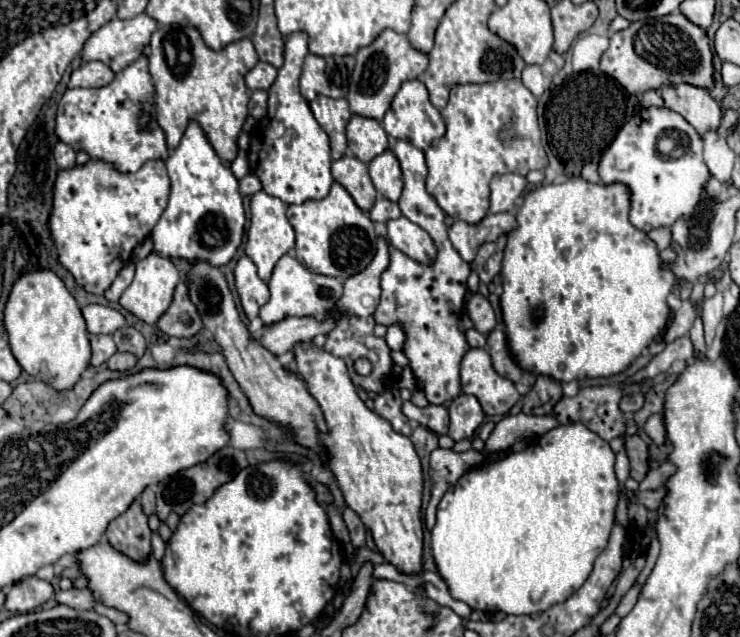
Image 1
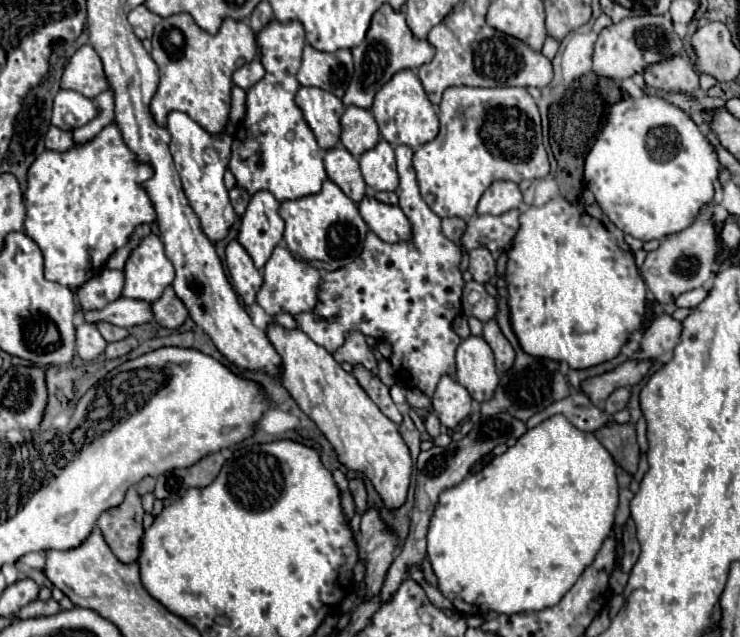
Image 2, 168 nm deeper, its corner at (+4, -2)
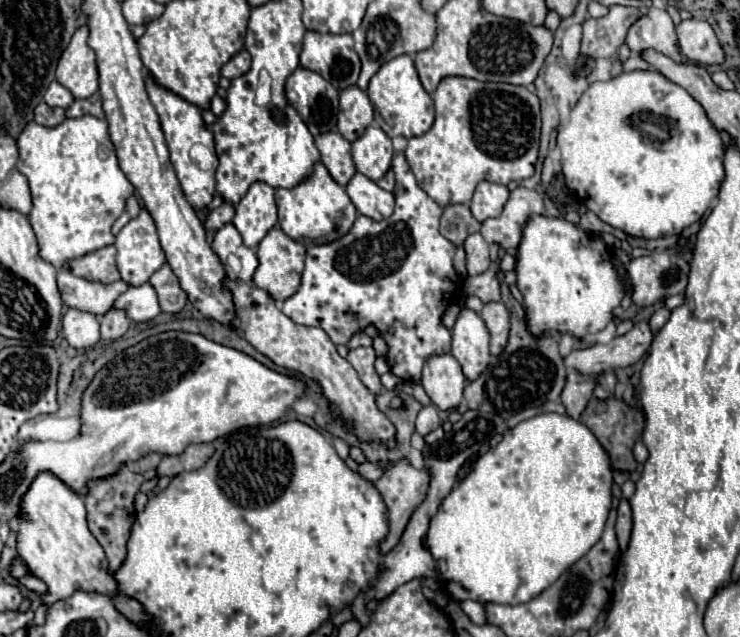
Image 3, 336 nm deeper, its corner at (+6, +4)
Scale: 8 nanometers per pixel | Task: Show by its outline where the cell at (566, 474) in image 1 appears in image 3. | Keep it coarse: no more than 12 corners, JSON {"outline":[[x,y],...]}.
{"outline":[[542,413],[475,461],[426,547],[458,601],[520,605],[604,531],[612,469]]}

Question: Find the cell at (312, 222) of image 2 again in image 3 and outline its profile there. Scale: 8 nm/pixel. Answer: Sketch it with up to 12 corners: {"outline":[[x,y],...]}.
{"outline":[[318,163],[276,189],[278,225],[294,241],[338,241],[358,211]]}

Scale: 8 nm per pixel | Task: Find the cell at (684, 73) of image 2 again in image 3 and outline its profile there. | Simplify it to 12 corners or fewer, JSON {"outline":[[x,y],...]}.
{"outline":[[650,9],[626,37],[632,53],[654,49],[674,61],[678,37],[670,15]]}

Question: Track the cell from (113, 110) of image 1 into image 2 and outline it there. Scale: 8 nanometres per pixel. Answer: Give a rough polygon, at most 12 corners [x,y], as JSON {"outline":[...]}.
{"outline":[[58,91],[52,125],[76,129],[98,107],[76,91]]}

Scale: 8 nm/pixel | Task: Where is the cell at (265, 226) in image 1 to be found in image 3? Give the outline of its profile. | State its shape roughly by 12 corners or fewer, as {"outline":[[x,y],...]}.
{"outline":[[254,183],[232,223],[256,249],[276,221],[274,189]]}

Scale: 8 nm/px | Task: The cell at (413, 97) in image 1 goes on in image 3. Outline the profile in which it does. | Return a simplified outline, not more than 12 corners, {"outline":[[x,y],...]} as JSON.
{"outline":[[408,55],[384,63],[368,97],[388,137],[434,123],[432,97]]}

